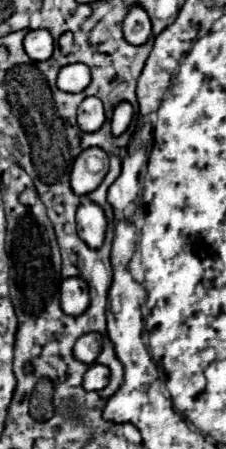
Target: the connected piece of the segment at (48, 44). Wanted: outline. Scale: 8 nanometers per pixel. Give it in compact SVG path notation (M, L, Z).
M29 30L25 36L25 52L33 60L47 60L53 54L53 36L47 30Z

